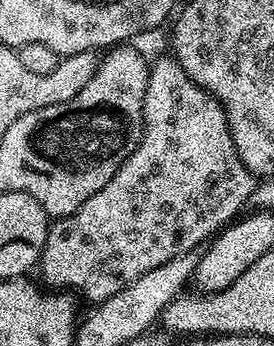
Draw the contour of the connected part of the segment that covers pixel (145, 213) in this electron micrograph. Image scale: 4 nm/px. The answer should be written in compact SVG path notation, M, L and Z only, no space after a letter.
M175 57L159 58L156 62L152 61L149 66L149 80L143 101L143 139L139 141L135 151L123 161L121 168L113 176L113 180L109 180L109 184L105 184L105 188L101 188L101 192L93 192L93 196L89 196L89 200L85 200L85 204L81 204L81 208L77 208L77 212L64 218L56 218L48 225L43 257L39 259L37 267L38 273L43 273L44 280L48 282L46 285L56 291L74 291L80 299L82 299L81 297L88 298L91 304L107 301L115 293L121 292L127 285L133 284L145 272L150 272L153 268L165 264L166 261L181 256L182 253L187 252L194 245L200 244L201 241L216 237L224 226L233 222L240 215L244 209L242 206L248 205L256 185L255 175L249 172L249 168L245 168L245 164L241 164L241 156L237 156L237 148L233 144L233 136L229 132L229 124L223 111L223 105L209 92L205 92L197 84L193 84L193 80L189 80L185 68L181 68L181 64Z

